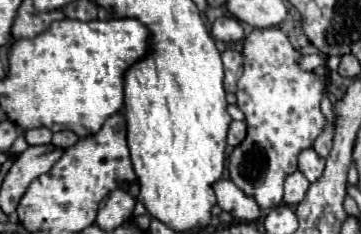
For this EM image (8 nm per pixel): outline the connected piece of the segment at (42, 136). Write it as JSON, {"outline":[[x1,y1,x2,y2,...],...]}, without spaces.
{"outline":[[31,128,31,130,25,130,23,134,25,134,27,144,49,144,53,136,49,128]]}

